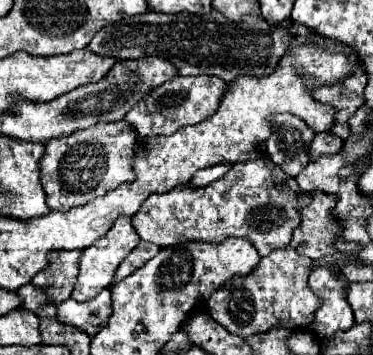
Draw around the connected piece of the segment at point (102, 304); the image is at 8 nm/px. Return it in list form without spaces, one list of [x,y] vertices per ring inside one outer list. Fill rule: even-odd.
[[[107,289],[99,293],[95,299],[85,301],[85,303],[67,299],[57,305],[57,319],[65,325],[83,329],[89,337],[93,337],[103,325],[109,323],[109,317],[113,313],[111,303],[113,303],[111,293]]]

